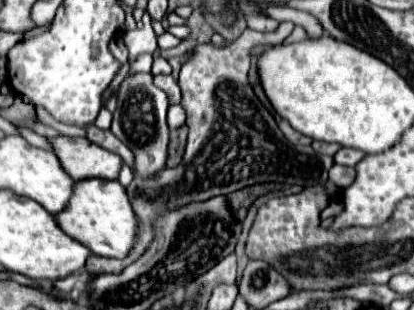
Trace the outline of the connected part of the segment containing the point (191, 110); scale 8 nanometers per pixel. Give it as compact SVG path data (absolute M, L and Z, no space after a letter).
M282 22L276 32L268 34L246 28L242 36L234 40L230 46L224 48L216 48L212 44L196 46L194 56L182 64L178 78L180 90L184 94L182 106L188 116L186 124L190 128L184 158L176 168L160 172L154 180L140 180L134 176L126 192L140 218L140 234L136 248L124 260L90 256L90 260L86 262L88 272L118 274L136 258L140 258L140 254L148 248L152 240L152 220L156 212L160 212L162 208L176 208L178 204L208 200L220 194L232 194L240 188L260 182L288 180L288 184L308 186L328 178L328 170L332 168L334 160L316 154L310 146L290 146L290 142L284 140L284 134L280 132L276 120L256 98L248 82L250 72L248 60L252 50L256 46L282 44L290 36L292 28L294 28L292 22Z

